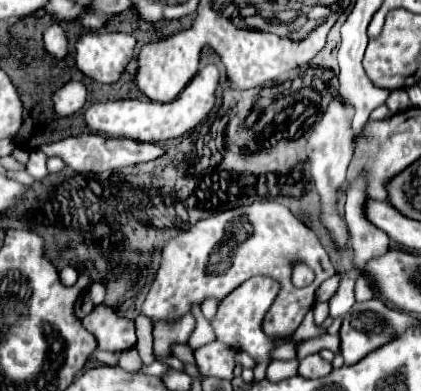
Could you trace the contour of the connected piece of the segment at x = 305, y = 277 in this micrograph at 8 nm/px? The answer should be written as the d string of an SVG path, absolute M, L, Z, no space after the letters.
M294 263L294 267L292 267L292 283L296 285L296 287L306 287L306 285L310 285L314 281L314 271L304 263Z

